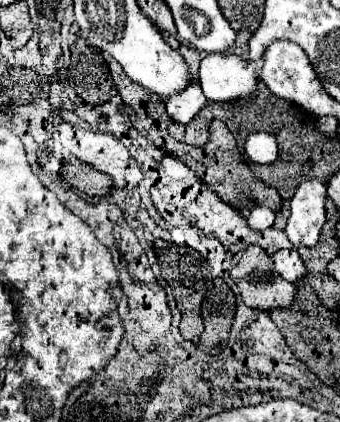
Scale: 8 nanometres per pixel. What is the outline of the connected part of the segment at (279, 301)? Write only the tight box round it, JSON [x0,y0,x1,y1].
[230,246,296,308]

